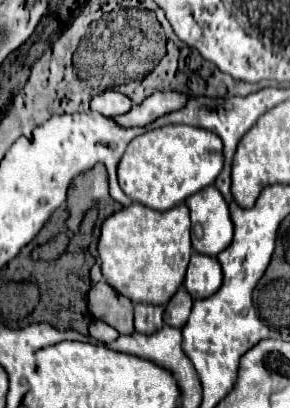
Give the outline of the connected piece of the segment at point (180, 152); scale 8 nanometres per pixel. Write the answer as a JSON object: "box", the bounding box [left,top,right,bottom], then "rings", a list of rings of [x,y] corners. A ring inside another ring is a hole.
{"box":[119,126,223,210],"rings":[[[161,126],[131,140],[119,168],[119,186],[133,200],[153,210],[169,210],[187,196],[213,184],[223,168],[223,142],[209,130],[193,126]]]}

